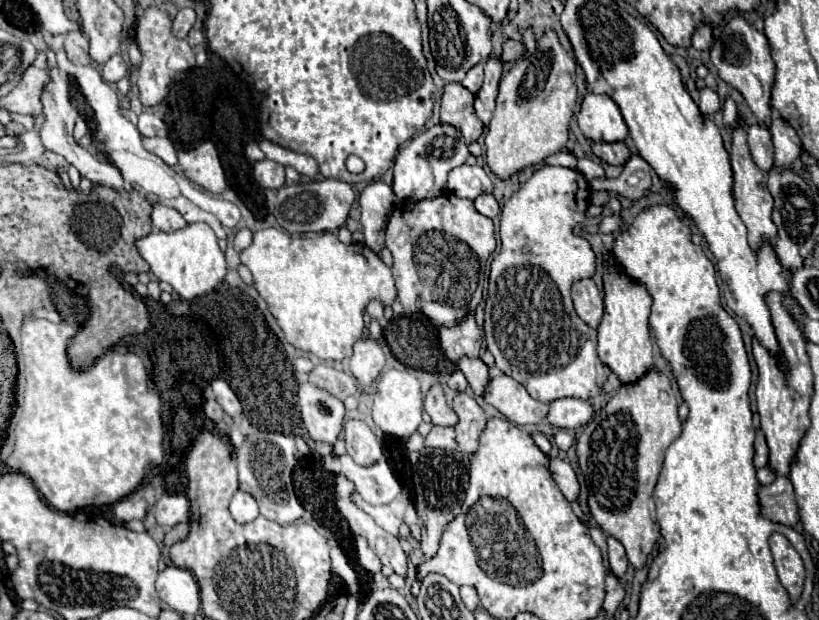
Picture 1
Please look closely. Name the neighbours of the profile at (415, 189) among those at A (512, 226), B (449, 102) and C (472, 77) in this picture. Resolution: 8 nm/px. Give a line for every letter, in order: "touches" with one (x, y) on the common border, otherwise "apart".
A: apart
B: touches (455, 128)
C: apart

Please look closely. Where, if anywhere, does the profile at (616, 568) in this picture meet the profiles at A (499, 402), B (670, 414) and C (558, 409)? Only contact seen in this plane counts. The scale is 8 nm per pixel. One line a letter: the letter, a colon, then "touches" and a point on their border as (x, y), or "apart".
A: apart
B: touches (622, 545)
C: apart

